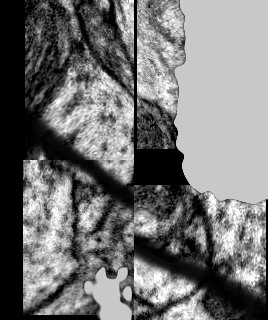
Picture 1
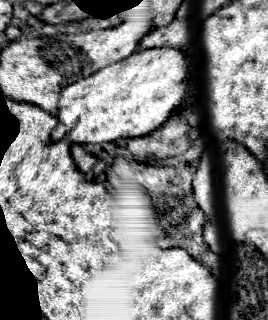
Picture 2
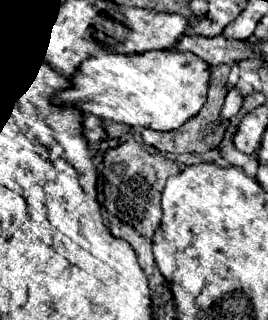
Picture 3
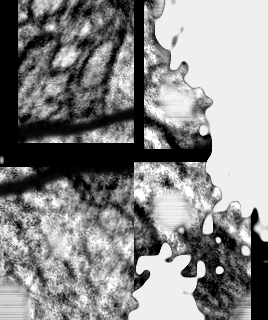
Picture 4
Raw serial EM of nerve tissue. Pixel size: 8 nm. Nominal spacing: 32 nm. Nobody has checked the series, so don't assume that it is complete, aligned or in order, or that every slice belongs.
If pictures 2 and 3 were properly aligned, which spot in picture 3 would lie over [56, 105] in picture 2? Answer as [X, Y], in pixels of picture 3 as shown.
[78, 71]

